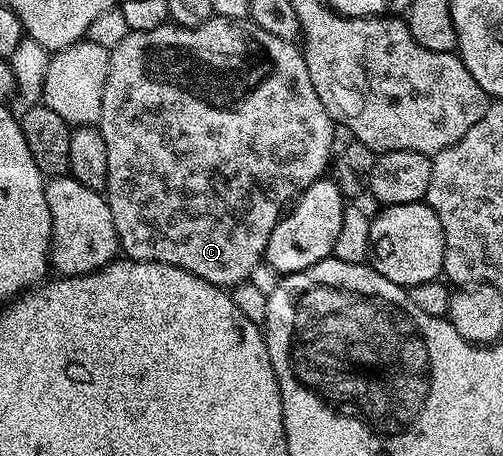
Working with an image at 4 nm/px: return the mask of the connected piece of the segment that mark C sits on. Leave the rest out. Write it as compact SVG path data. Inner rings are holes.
M214 16L212 20L203 22L203 26L194 28L167 22L155 30L127 33L123 42L115 45L109 54L99 127L103 142L107 142L107 182L103 195L109 201L120 251L130 260L153 260L157 264L182 268L211 282L216 288L226 290L246 283L252 277L249 275L257 267L262 267L271 230L275 230L290 201L328 173L325 171L333 156L333 140L335 144L335 121L327 114L323 102L319 102L315 86L311 86L311 74L307 74L302 49L292 40L267 34L267 30L248 18L236 20L226 16Z

